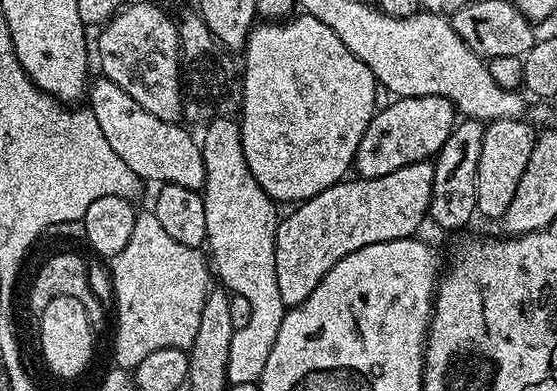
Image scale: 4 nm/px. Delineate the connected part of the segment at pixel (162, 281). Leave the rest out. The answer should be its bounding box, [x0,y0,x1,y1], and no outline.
[109,211,212,371]

